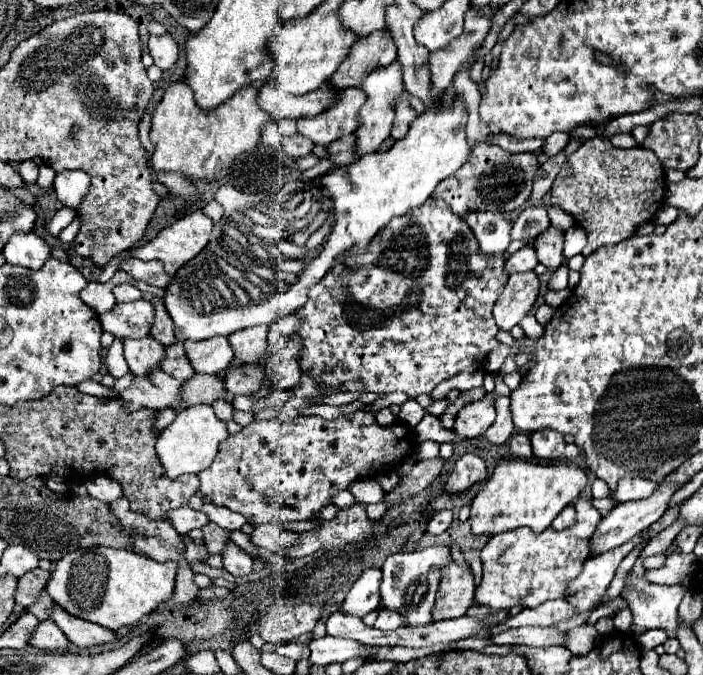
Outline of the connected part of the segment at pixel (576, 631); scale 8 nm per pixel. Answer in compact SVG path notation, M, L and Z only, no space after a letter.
M592 624L576 626L576 628L568 630L568 634L566 634L566 648L574 656L588 654L596 642L598 642L598 632L596 632L596 628Z

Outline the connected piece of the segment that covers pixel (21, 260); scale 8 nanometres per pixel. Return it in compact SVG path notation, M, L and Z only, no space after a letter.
M34 232L14 234L2 250L8 264L24 266L30 270L40 270L46 260L52 258L52 246L46 244Z

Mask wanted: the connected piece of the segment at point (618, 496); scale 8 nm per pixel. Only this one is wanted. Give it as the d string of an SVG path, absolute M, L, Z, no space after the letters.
M622 478L612 492L612 498L616 502L630 502L630 500L644 500L648 498L656 488L656 482L644 480L644 478Z

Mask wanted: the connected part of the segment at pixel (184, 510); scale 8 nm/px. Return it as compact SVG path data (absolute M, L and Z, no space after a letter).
M182 506L182 508L172 510L170 522L178 534L188 534L194 528L204 528L210 520L206 518L204 512L196 512L190 506Z

